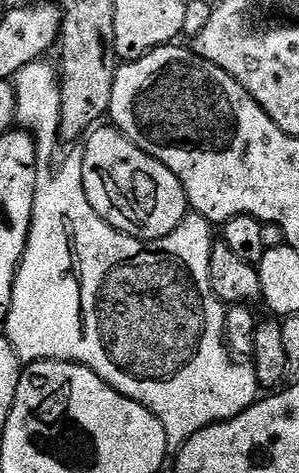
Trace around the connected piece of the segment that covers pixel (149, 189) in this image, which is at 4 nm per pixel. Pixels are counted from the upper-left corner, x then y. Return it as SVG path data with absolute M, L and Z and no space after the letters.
M98 126L85 137L86 153L80 156L82 181L88 202L104 222L138 240L159 240L188 215L184 186L156 158L144 154L123 132L113 126Z

